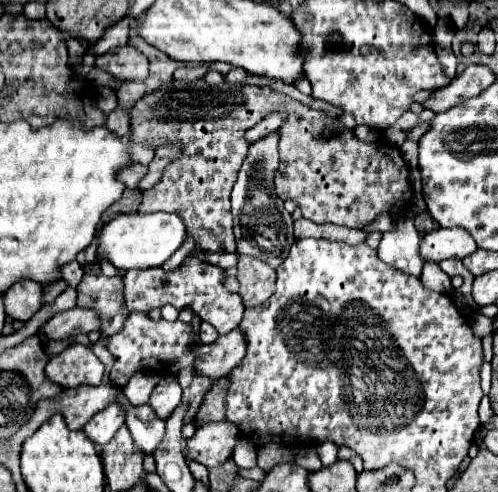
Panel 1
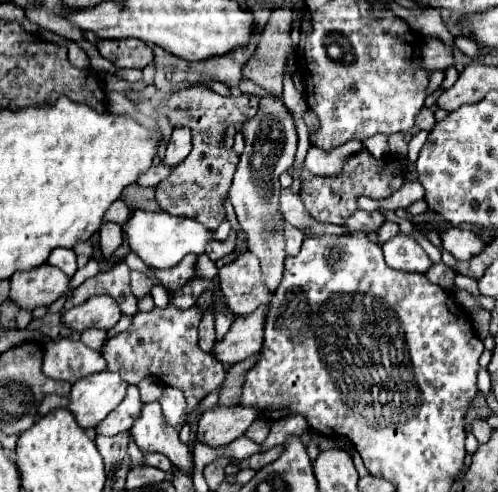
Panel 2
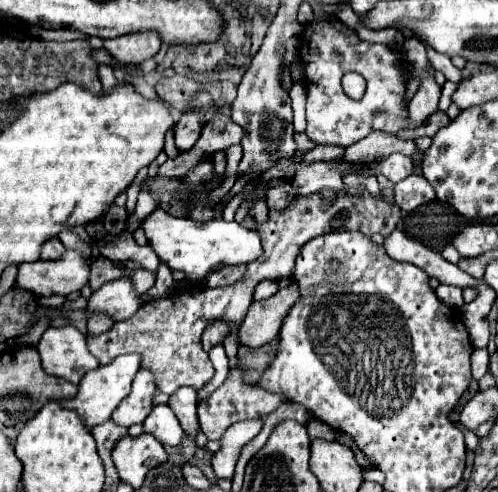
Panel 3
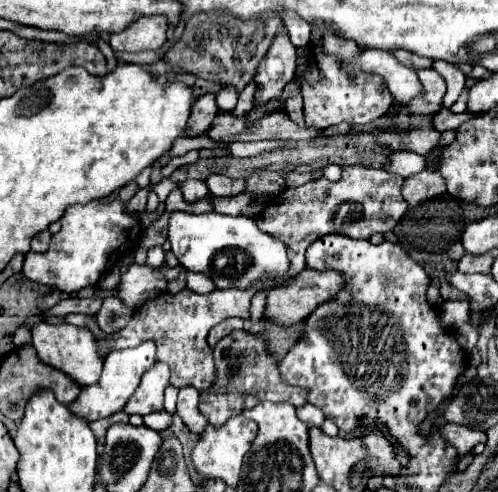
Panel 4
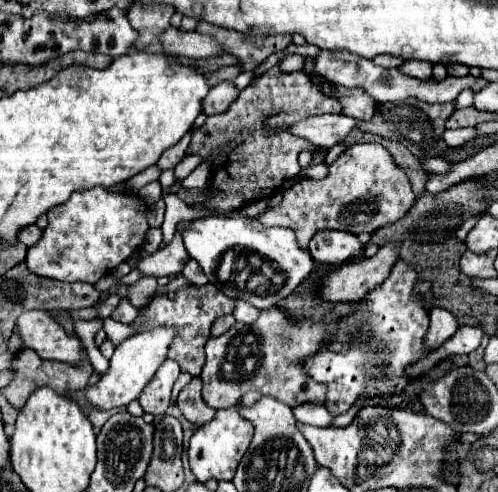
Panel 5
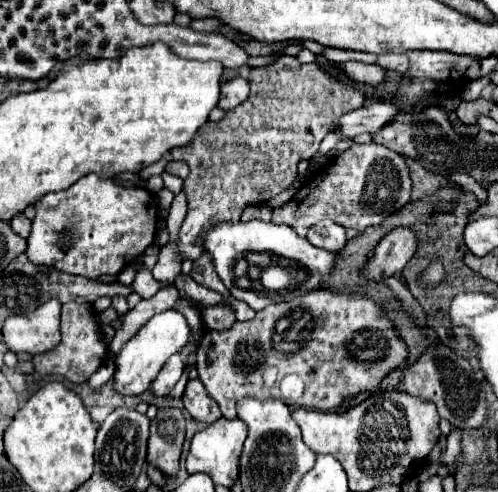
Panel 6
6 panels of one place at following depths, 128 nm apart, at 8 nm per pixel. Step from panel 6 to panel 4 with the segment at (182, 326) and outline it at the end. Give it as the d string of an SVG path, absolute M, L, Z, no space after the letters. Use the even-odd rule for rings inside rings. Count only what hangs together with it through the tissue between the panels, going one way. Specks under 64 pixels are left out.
M142 342L136 348L126 348L126 350L114 350L104 358L104 370L102 376L90 384L84 386L80 396L68 406L72 414L92 422L92 420L102 420L108 418L114 412L120 412L124 408L124 404L128 402L128 398L132 396L132 392L136 390L136 386L140 384L142 374L156 362L156 346L154 342Z

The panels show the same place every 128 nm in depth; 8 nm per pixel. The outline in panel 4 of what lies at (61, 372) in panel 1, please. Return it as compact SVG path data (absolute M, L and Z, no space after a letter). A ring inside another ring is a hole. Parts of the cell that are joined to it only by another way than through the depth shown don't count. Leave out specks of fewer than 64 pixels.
M38 322L32 326L32 346L36 348L40 360L66 376L70 376L78 386L88 386L100 378L102 372L102 358L98 354L97 341L84 326L72 326L72 324L46 324Z

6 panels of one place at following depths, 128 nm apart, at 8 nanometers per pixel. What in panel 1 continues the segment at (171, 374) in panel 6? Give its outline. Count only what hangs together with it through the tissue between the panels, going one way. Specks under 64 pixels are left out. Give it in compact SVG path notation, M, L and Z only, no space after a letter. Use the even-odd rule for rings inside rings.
M108 404L108 408L96 412L84 426L84 434L94 444L108 444L116 430L124 424L124 410L118 404Z

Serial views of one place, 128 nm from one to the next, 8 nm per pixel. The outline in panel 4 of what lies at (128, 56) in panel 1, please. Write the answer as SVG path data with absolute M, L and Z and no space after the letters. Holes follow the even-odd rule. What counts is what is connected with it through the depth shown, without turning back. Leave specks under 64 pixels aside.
M142 16L122 34L110 34L108 44L116 52L140 52L158 50L166 42L166 18L164 16Z

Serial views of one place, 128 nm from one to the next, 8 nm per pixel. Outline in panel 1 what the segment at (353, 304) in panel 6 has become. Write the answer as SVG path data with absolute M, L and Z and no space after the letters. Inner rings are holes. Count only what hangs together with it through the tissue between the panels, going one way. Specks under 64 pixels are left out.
M208 422L196 428L196 434L186 442L186 458L204 464L206 468L220 466L232 454L240 430L234 424Z

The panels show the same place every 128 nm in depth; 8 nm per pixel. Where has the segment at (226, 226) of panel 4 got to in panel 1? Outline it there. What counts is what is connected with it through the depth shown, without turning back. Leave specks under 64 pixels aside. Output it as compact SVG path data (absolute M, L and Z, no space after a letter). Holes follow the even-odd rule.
M120 214L100 228L96 260L108 260L116 270L162 266L186 240L186 228L176 214Z

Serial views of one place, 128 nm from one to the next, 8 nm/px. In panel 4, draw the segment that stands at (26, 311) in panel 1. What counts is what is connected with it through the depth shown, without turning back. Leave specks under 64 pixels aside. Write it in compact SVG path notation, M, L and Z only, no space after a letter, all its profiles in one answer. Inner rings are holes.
M92 200L86 206L80 206L80 204L70 206L62 216L60 232L52 238L52 248L46 254L30 252L24 258L22 272L28 280L56 288L66 294L94 286L98 284L100 276L108 268L112 268L122 248L132 244L132 230L136 240L142 230L140 220L128 214L120 200L112 200L112 202Z

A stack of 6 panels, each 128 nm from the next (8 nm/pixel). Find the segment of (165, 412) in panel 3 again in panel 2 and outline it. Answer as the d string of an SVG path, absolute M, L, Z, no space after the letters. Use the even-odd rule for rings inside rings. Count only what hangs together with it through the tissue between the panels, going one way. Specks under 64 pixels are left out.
M158 402L142 406L140 418L130 428L130 436L142 452L166 454L174 466L178 466L182 472L190 472L188 446L180 442L176 430L170 424L164 424Z

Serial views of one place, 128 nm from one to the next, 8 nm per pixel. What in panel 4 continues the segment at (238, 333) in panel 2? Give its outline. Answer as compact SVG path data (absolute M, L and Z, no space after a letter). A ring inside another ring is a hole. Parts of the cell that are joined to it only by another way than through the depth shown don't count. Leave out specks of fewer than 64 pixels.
M304 268L296 278L290 278L286 280L286 284L268 292L264 318L280 326L292 326L296 322L302 322L318 304L336 296L340 288L342 288L342 276L338 272L316 272L316 270Z

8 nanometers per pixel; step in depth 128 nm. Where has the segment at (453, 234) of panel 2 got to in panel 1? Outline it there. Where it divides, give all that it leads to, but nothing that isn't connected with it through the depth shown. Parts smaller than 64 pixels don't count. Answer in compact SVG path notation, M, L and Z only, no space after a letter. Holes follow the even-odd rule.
M438 228L422 236L420 242L420 256L424 262L442 262L448 258L464 260L476 250L476 242L468 232L460 228Z

